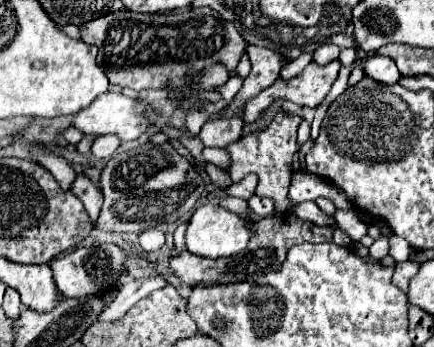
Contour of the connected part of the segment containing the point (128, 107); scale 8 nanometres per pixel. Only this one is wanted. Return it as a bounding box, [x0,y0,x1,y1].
[73,91,151,141]

